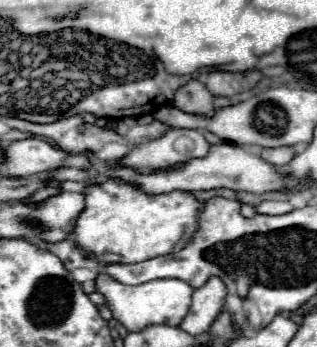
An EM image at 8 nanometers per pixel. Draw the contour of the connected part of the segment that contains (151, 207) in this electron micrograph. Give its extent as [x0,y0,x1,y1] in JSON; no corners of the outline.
[72,179,202,263]

